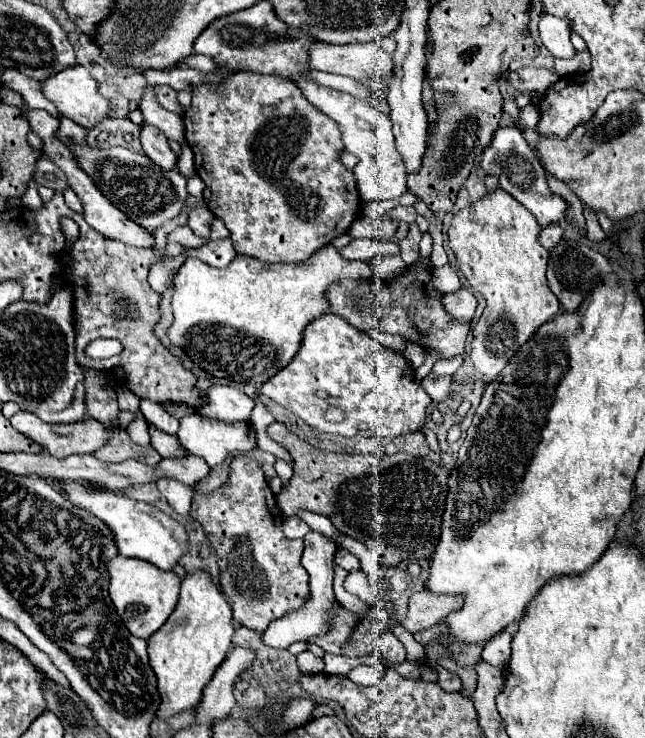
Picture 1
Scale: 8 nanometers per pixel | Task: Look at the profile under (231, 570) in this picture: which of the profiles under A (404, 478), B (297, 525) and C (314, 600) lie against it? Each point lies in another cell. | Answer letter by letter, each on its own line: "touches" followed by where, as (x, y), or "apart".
A: touches (278, 508)
B: touches (286, 536)
C: touches (308, 590)

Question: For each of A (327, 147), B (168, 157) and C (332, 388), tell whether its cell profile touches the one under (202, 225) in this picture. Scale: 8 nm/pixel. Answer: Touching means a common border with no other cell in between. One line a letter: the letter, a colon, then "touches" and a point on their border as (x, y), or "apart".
A: touches (210, 209)
B: apart
C: apart

